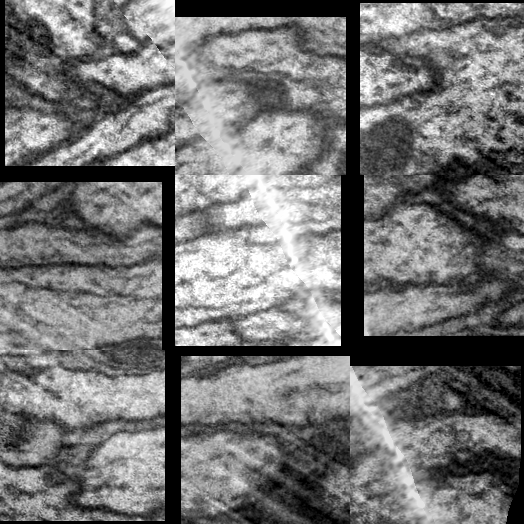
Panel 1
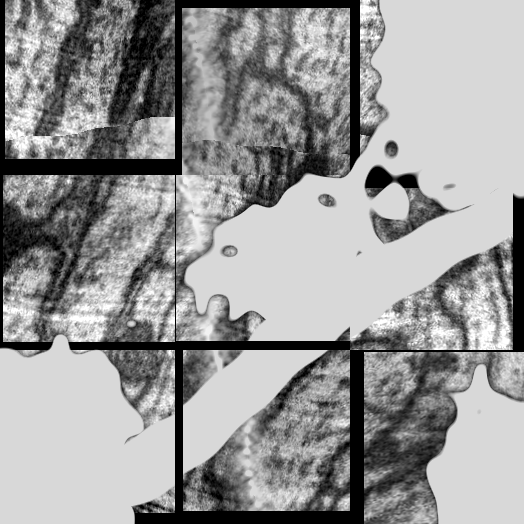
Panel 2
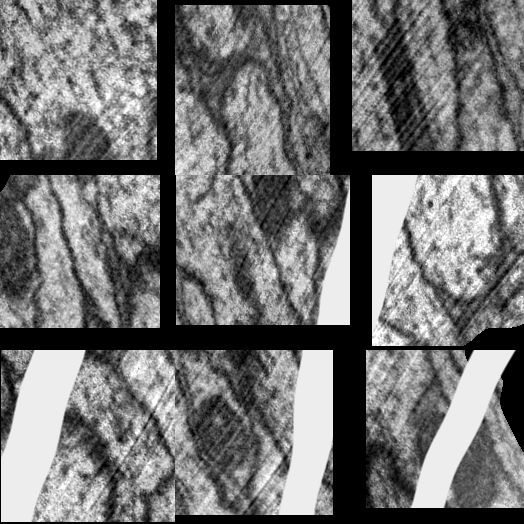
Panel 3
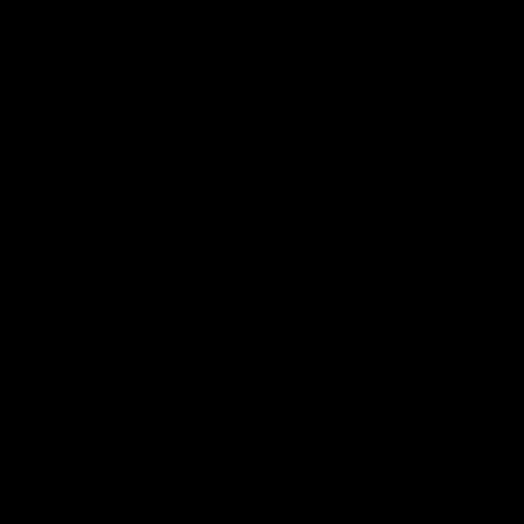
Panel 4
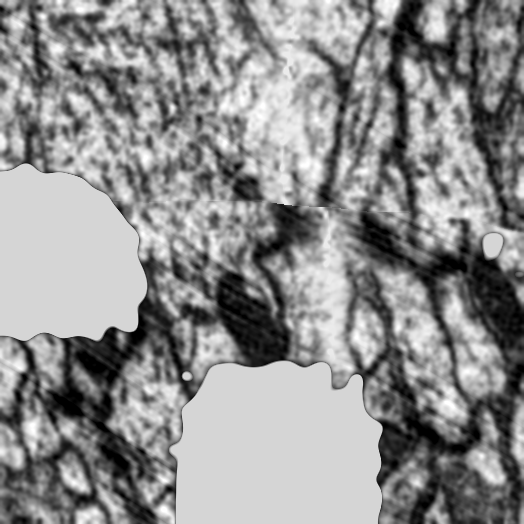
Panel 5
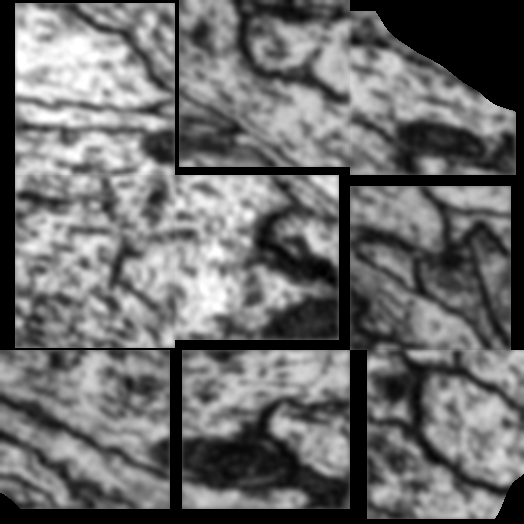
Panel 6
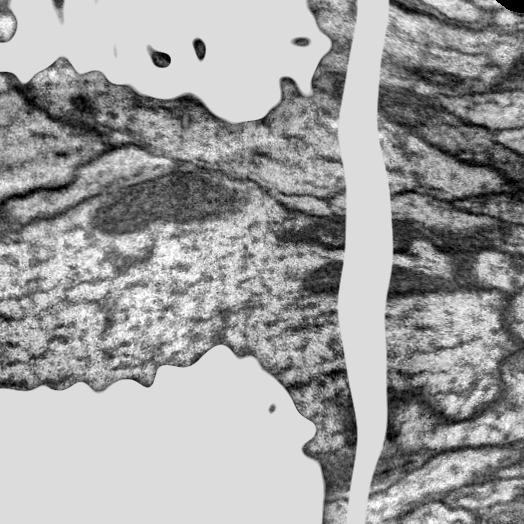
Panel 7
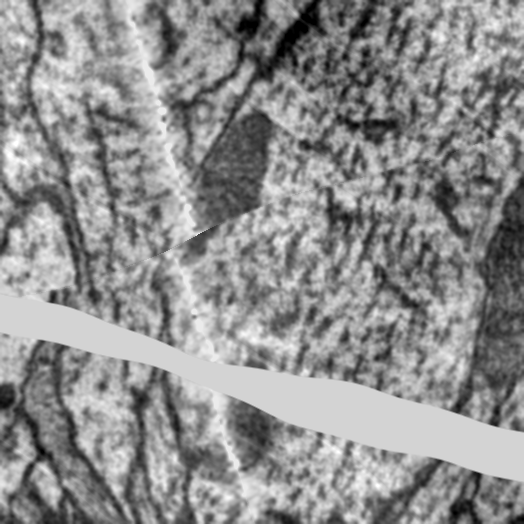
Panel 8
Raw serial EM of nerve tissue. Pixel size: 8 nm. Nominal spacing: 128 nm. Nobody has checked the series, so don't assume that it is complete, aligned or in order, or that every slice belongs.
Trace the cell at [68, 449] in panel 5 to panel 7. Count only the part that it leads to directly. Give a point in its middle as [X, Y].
[474, 497]

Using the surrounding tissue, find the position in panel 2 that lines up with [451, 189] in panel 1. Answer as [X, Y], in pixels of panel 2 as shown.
[338, 89]

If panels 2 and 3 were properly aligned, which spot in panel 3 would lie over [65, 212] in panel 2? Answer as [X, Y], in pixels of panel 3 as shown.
[426, 126]

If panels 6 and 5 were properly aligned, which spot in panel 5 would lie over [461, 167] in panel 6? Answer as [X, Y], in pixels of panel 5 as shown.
[492, 350]

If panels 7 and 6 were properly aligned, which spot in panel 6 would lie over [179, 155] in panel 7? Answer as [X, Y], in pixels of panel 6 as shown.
[238, 121]

